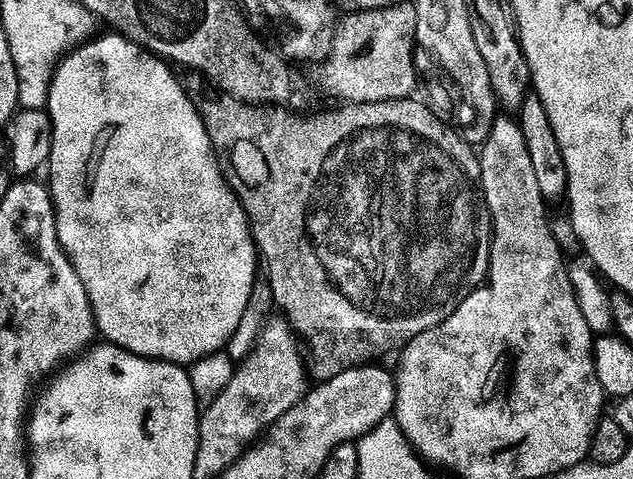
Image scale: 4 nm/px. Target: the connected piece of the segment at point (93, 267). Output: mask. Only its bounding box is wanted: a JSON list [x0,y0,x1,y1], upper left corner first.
[44,32,260,364]

